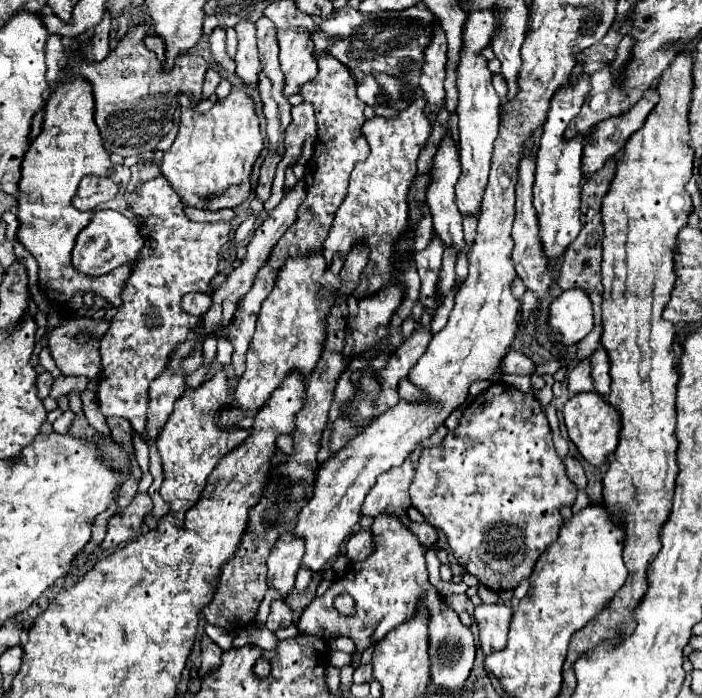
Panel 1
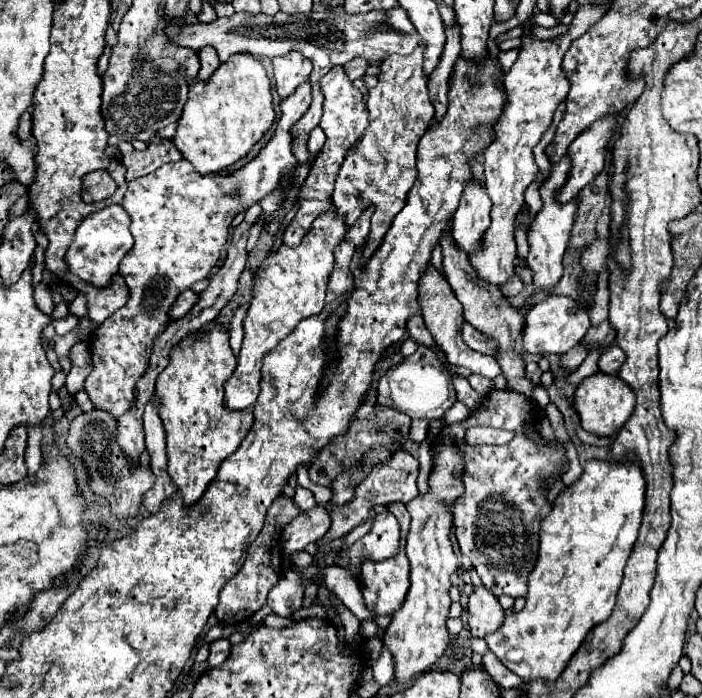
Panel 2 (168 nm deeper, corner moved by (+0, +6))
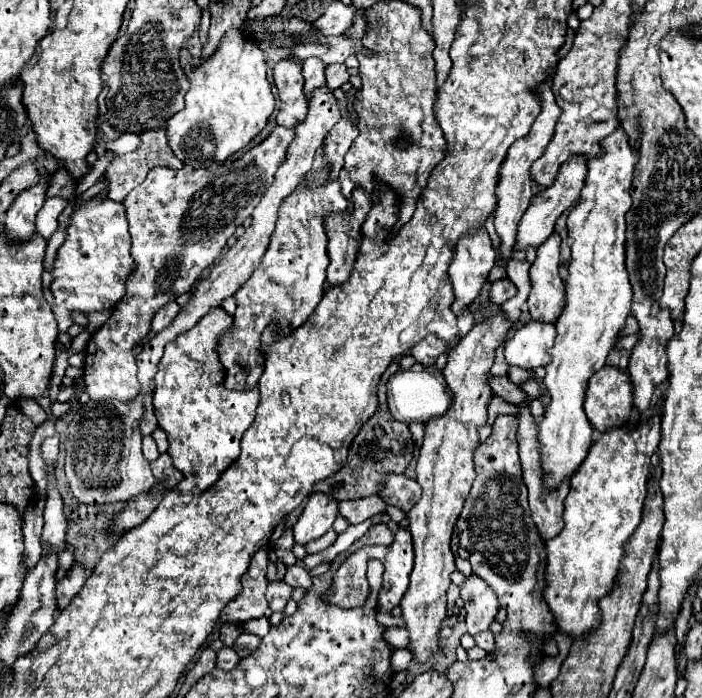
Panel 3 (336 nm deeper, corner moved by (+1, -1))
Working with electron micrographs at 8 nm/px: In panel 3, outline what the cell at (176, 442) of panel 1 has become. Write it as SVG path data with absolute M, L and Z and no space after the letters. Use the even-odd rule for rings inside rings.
M224 309L208 311L190 331L166 345L160 369L154 379L154 415L168 433L168 455L174 467L194 479L194 491L204 493L240 455L240 439L252 425L258 407L258 389L224 389L224 367L218 359L218 345L232 317Z

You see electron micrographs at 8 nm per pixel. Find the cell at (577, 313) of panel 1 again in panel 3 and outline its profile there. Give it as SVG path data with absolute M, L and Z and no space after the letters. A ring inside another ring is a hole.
M530 319L526 325L518 327L514 337L506 343L504 355L508 365L534 371L536 367L550 363L550 349L554 345L554 337L554 323Z

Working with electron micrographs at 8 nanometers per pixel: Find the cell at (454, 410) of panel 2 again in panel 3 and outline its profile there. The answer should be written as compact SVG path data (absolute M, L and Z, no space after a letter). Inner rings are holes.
M504 313L492 315L482 323L476 323L472 331L448 353L448 365L442 375L454 395L450 409L446 415L438 419L430 419L426 423L424 443L416 461L416 479L422 487L422 499L410 509L410 533L414 543L414 569L410 573L410 587L402 597L402 617L404 627L410 633L408 651L414 655L418 663L426 663L432 657L432 649L440 649L440 625L448 615L446 591L450 587L450 575L454 567L454 555L450 551L450 537L454 531L454 523L464 507L474 473L474 449L478 447L478 427L486 423L486 407L492 397L490 387L486 387L486 379L490 375L490 367L494 363L494 351L502 343L506 331L510 329L510 321Z

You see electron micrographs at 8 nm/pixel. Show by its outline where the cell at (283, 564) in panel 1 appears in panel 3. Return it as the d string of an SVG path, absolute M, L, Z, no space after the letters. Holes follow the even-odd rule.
M312 493L300 519L294 525L294 541L298 545L306 545L318 537L322 537L334 523L334 515L338 515L338 501L326 495Z

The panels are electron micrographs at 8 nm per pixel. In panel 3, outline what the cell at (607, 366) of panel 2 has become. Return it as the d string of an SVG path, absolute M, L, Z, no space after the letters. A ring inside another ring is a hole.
M612 351L612 353L608 355L608 359L606 359L606 365L616 367L616 369L620 369L620 371L626 371L626 367L628 367L628 357L630 357L628 351Z

